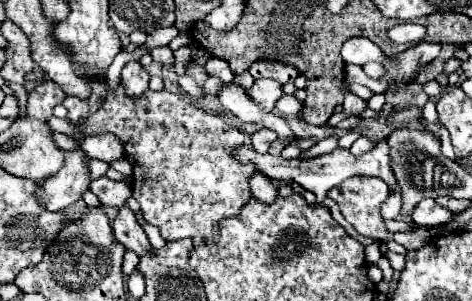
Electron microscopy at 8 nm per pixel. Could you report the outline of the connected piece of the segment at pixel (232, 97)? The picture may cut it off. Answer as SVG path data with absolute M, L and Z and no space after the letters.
M233 82L223 84L223 88L219 92L219 100L241 122L255 122L259 126L267 126L267 128L275 130L277 136L287 144L297 140L297 136L291 132L291 128L287 126L287 122L283 118L279 118L275 114L265 114L263 110L259 110L259 106L255 106L255 102L251 102L251 98L247 98L243 94L241 86L235 86Z

